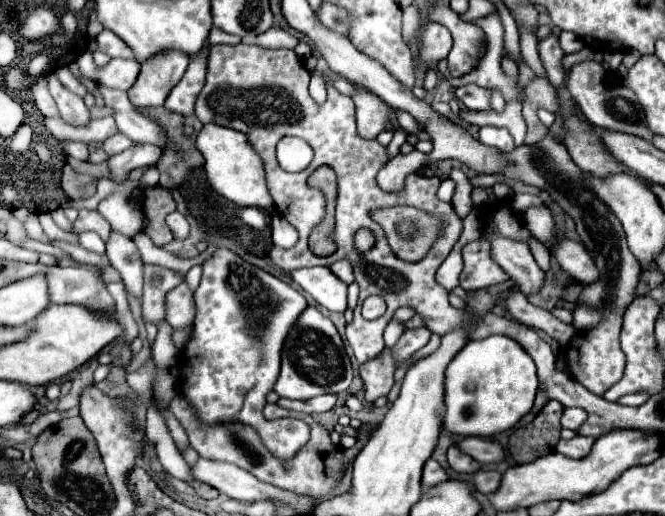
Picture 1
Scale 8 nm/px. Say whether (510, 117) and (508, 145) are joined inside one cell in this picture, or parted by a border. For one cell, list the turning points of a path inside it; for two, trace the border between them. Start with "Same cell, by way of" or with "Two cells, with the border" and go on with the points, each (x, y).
Two cells, with the border (478, 129), (482, 128), (483, 126), (496, 126), (496, 128), (506, 128), (509, 131), (509, 134), (511, 134), (511, 136), (514, 138), (516, 147)

